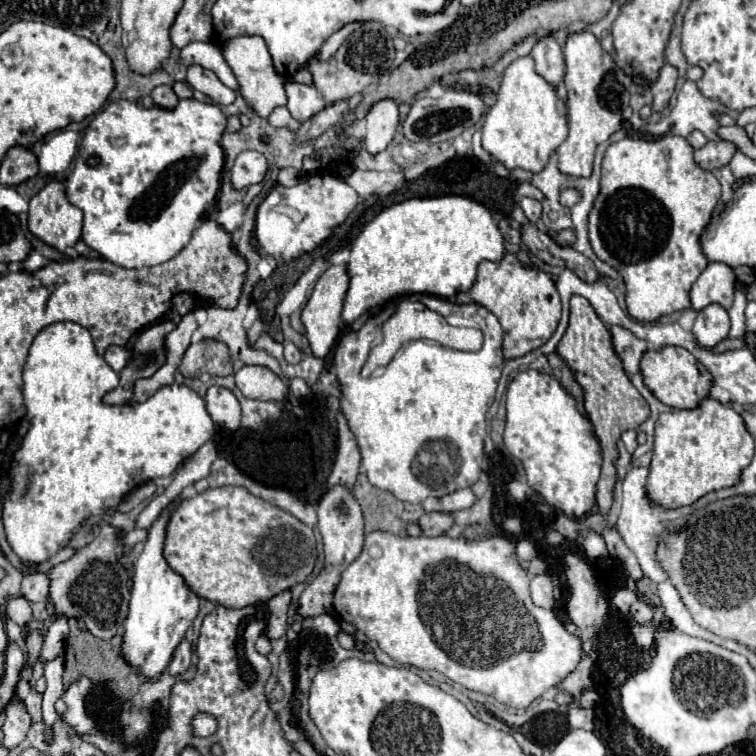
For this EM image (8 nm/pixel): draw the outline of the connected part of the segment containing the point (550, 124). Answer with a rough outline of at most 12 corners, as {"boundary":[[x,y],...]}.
{"boundary":[[532,56],[510,62],[482,126],[506,168],[540,172],[568,136],[566,100]]}

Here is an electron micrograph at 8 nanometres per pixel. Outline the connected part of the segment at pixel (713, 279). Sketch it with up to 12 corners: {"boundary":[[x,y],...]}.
{"boundary":[[708,262],[690,290],[692,308],[730,308],[736,274]]}

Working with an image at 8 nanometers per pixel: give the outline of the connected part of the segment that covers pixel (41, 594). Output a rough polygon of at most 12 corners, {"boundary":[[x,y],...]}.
{"boundary":[[40,570],[22,580],[24,598],[34,602],[48,594],[48,576]]}

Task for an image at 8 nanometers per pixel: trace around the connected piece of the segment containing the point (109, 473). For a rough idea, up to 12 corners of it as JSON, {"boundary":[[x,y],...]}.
{"boundary":[[74,322],[24,366],[2,514],[22,562],[214,436],[186,384],[104,406]]}

